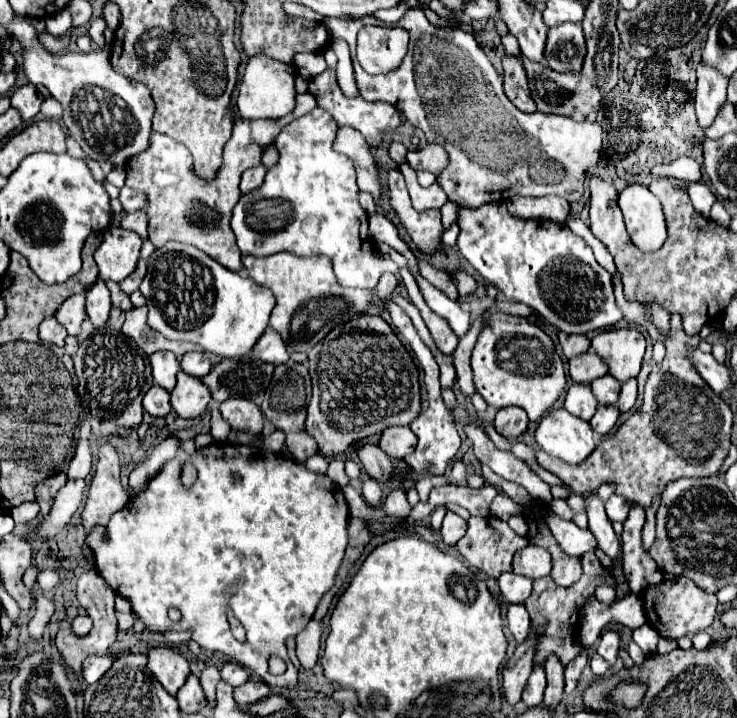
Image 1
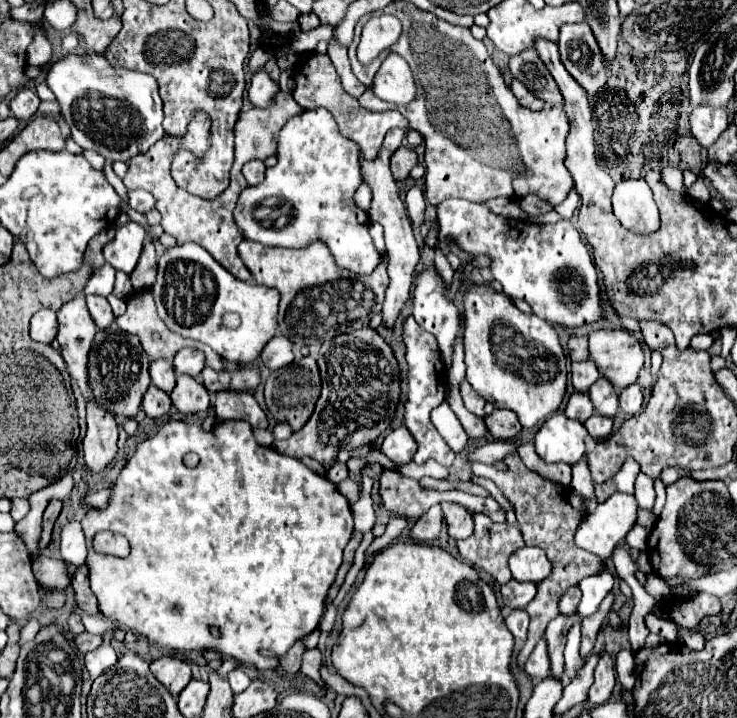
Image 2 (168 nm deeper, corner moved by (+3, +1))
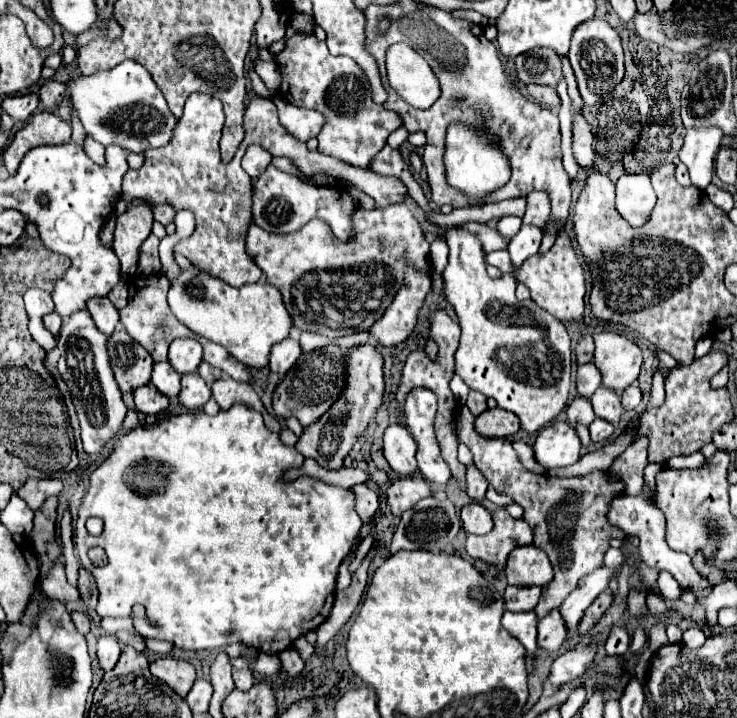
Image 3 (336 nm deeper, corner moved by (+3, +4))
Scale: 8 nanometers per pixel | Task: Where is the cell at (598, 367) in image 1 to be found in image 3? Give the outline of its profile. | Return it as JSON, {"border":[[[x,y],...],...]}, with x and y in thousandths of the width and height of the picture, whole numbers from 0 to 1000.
{"border":[[[790,507],[782,515],[782,540],[784,549],[792,554],[801,554],[809,540],[814,538],[814,518],[811,513],[806,513],[806,507]]]}

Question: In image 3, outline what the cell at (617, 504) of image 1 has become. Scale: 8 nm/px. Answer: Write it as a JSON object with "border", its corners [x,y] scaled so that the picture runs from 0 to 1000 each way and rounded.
{"border":[[[879,677],[871,680],[868,691],[849,691],[847,688],[847,691],[833,694],[828,702],[828,727],[836,730],[844,741],[849,741],[849,747],[866,747],[868,749],[868,769],[877,772],[877,786],[885,791],[909,797],[920,808],[925,825],[934,822],[944,833],[955,833],[966,825],[966,819],[958,819],[958,813],[953,813],[953,808],[947,808],[947,799],[942,797],[936,774],[928,769],[915,769],[904,758],[904,749],[901,749],[904,721],[901,721],[901,713],[890,705],[890,688]]]}

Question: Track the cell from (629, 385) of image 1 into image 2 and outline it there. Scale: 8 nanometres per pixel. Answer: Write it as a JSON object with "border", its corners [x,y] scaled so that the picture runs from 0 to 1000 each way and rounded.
{"border":[[[855,536],[849,542],[844,542],[841,547],[841,570],[852,578],[863,578],[868,575],[868,567],[871,567],[871,545],[868,545],[868,536]]]}

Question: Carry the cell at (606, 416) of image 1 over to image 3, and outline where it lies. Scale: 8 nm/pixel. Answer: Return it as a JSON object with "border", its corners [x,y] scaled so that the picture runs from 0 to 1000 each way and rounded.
{"border":[[[809,582],[801,591],[801,610],[803,610],[803,616],[822,616],[830,604],[833,604],[833,593],[822,591],[822,585]]]}

